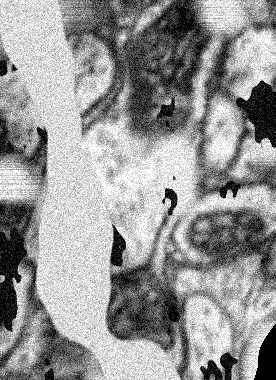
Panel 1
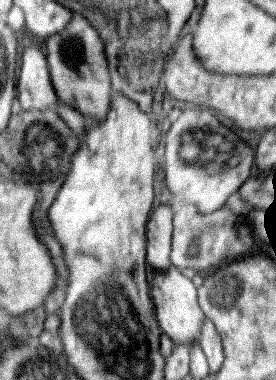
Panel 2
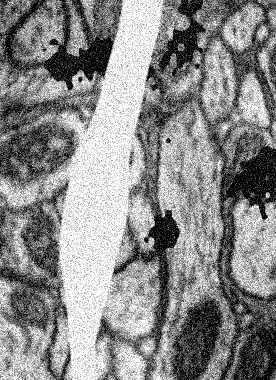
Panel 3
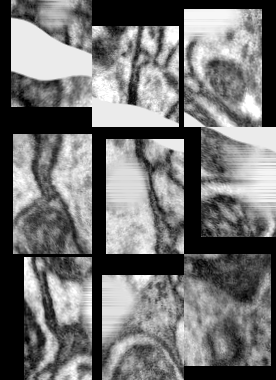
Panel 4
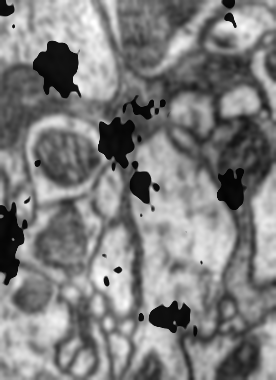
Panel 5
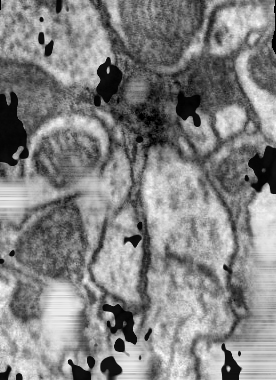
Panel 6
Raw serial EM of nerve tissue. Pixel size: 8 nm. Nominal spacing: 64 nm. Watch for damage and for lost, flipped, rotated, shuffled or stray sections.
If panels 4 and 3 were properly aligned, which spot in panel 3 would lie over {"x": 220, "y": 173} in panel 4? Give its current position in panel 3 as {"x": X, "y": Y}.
{"x": 35, "y": 213}

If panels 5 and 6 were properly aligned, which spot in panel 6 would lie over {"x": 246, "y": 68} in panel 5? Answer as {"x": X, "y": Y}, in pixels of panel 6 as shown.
{"x": 234, "y": 70}

